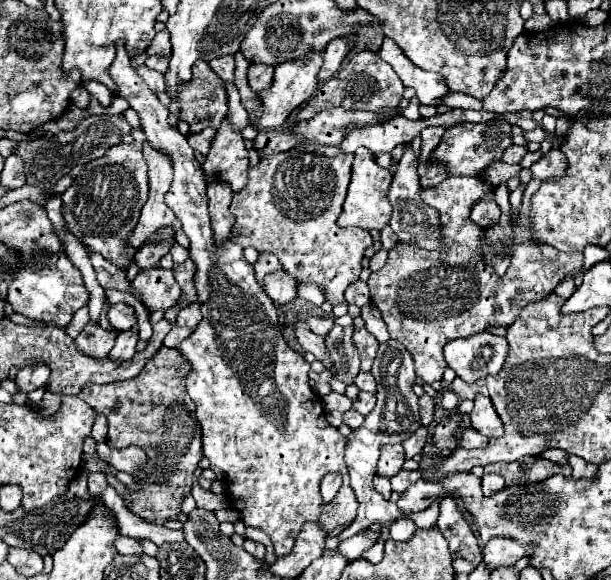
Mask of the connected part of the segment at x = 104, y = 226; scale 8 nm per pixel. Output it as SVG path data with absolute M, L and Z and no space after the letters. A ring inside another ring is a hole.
M133 129L133 143L113 145L99 159L89 161L79 177L75 177L73 185L61 195L63 199L63 219L67 229L79 237L79 241L101 253L107 261L113 261L117 267L127 269L129 265L121 265L121 249L125 247L125 237L129 237L129 229L137 223L141 207L147 201L147 163L143 159L143 143L145 133L141 129Z

